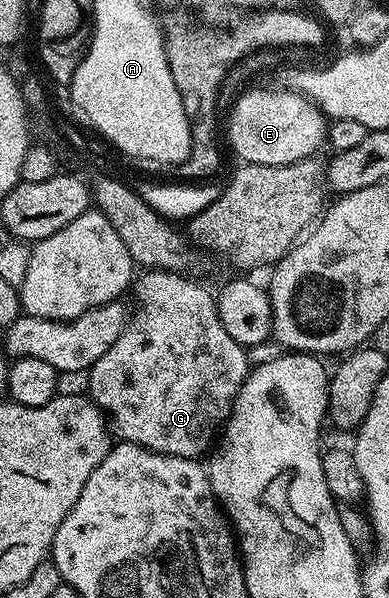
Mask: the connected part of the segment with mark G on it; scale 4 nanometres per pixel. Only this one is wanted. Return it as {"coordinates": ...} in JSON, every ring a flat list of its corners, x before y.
{"coordinates":[[146,270,135,279,132,293,138,299,138,313,133,313,120,338,88,369,88,396,109,417,116,432,118,427,125,443,139,444,161,456,198,460,215,447,216,437,234,411,234,400,250,375,252,360,246,357,247,349,224,330,215,293,188,277,181,272]]}

